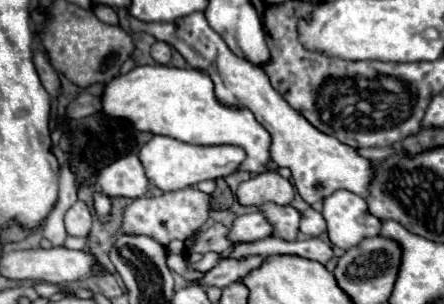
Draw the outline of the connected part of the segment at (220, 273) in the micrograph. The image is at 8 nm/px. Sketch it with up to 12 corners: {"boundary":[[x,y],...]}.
{"boundary":[[263,256],[221,260],[203,286],[233,284],[263,264]]}

